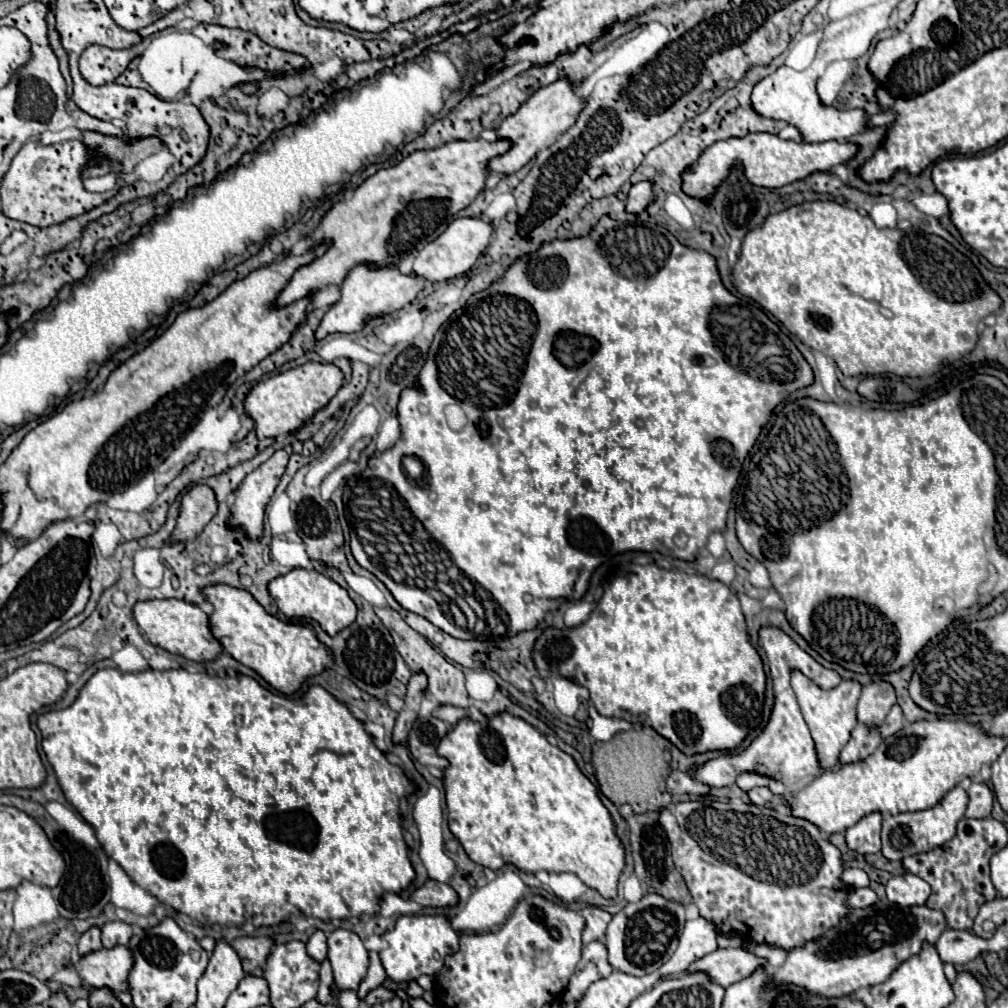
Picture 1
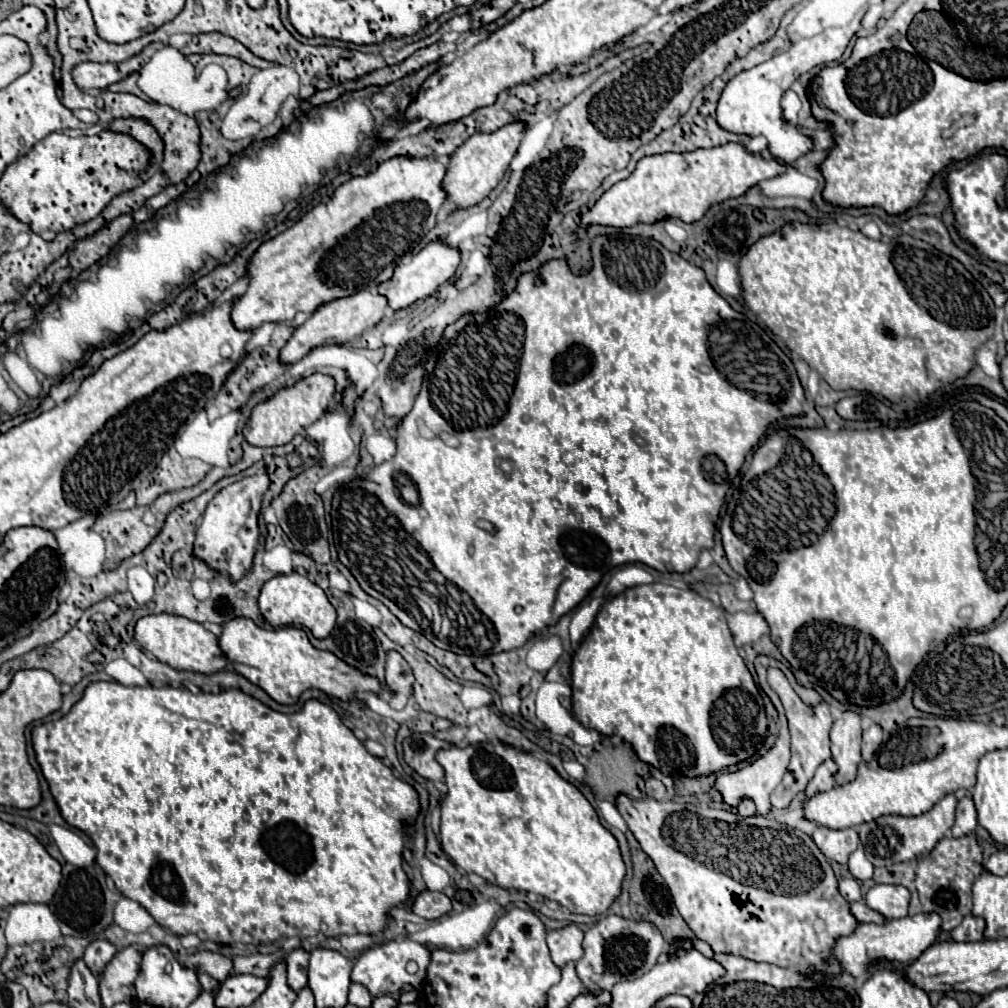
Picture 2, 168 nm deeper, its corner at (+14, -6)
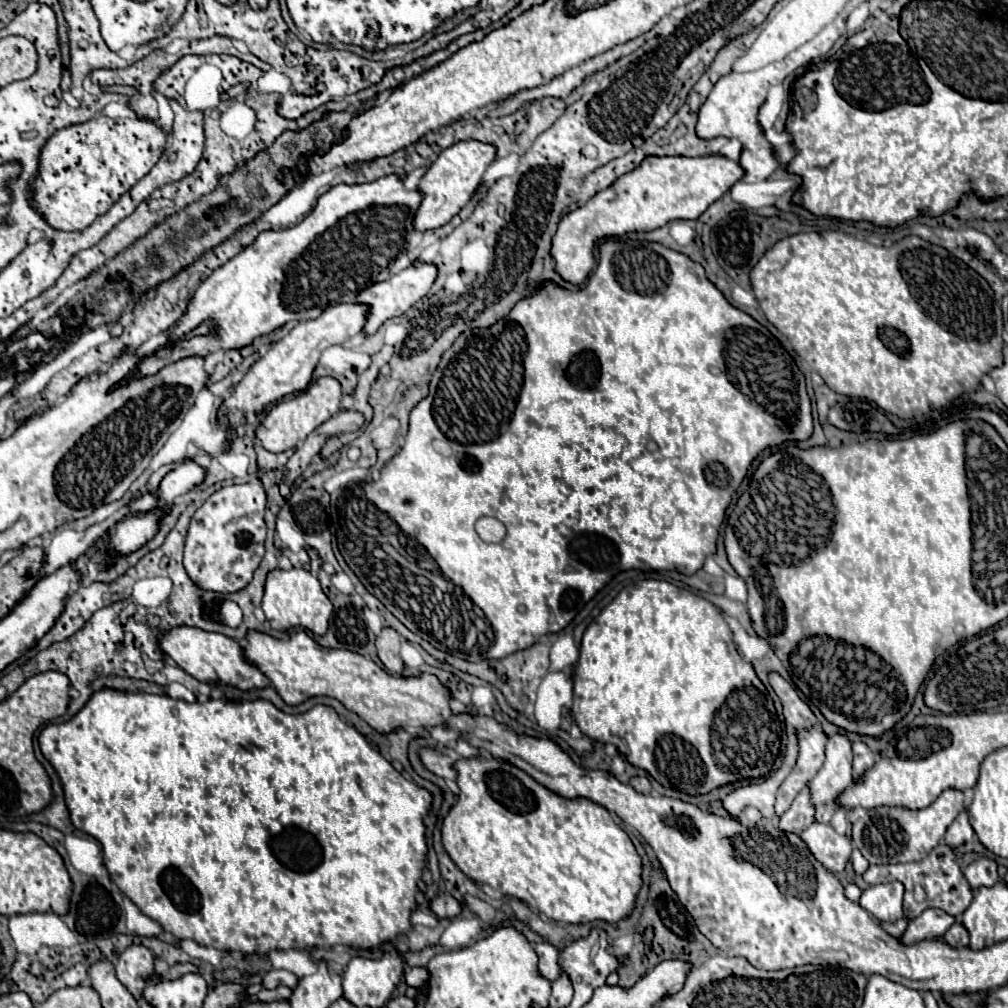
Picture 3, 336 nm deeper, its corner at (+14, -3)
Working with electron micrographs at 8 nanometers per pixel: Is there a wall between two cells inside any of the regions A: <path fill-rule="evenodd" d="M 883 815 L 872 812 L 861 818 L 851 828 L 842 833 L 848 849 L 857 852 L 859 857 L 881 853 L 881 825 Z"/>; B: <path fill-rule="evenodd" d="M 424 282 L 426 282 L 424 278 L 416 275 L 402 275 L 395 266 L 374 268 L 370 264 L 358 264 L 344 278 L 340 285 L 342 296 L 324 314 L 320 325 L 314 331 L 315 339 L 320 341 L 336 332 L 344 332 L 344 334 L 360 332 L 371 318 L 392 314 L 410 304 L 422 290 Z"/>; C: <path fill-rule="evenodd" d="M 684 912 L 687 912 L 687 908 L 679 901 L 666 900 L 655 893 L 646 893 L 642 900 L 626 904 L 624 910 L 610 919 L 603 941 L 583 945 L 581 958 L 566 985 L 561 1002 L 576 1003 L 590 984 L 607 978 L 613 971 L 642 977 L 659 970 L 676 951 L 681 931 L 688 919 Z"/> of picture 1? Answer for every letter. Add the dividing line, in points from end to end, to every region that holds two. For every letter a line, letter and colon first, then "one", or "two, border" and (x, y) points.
A: one
B: one
C: two, border (603, 941), (602, 943), (606, 948), (607, 962), (614, 970)

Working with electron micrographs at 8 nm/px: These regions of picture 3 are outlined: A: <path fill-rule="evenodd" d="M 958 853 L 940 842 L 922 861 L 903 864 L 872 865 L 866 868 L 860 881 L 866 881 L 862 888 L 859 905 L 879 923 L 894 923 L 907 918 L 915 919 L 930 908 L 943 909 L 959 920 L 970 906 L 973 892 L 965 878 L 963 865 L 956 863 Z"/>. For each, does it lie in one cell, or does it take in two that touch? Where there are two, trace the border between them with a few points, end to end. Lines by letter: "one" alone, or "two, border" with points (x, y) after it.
A: two, border (866, 886), (897, 880), (903, 887), (902, 913), (905, 917)

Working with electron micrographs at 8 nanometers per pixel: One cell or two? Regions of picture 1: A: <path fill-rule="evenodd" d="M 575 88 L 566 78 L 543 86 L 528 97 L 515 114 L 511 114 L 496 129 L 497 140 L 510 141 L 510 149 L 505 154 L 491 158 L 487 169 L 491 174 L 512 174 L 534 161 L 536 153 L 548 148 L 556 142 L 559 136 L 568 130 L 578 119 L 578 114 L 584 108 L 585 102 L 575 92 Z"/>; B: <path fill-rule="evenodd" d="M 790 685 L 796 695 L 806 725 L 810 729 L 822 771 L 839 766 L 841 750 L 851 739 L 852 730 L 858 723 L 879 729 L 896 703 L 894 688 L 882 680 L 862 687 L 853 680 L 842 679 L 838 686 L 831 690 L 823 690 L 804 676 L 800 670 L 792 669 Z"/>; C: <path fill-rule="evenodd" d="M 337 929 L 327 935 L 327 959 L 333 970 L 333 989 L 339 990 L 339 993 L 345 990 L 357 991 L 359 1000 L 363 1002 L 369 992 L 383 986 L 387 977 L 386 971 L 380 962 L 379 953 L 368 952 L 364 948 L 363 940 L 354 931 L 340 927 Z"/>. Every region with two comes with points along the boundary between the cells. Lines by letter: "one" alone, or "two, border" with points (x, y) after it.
A: one
B: two, border (863, 687), (855, 707), (855, 717), (859, 722)
C: two, border (369, 952), (367, 970), (359, 982), (357, 990)

